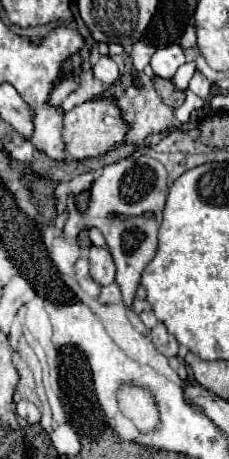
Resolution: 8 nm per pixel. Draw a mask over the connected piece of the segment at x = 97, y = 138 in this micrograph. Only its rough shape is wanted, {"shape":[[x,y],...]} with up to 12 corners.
{"shape":[[113,99],[63,115],[65,151],[81,161],[125,141]]}

